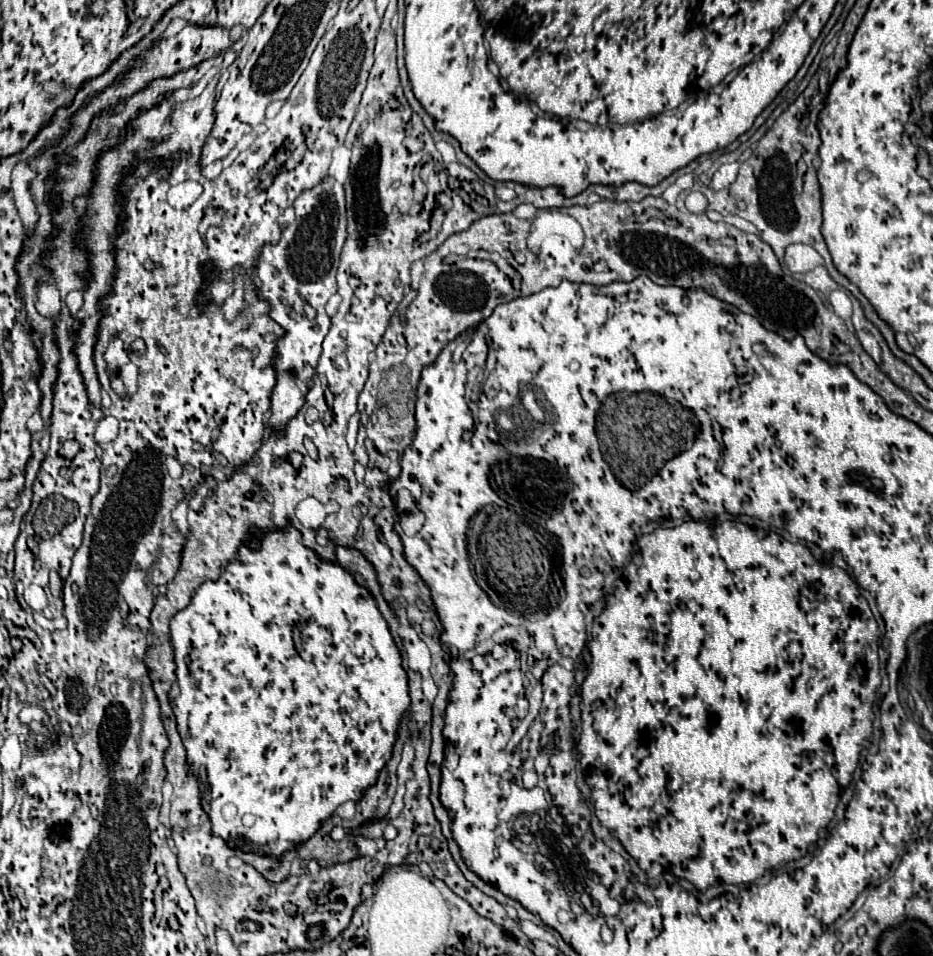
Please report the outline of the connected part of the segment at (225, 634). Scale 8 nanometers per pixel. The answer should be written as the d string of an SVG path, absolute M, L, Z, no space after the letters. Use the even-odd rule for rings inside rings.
M288 525L284 531L266 531L260 535L262 541L258 551L240 547L238 557L226 565L220 579L200 585L190 605L184 611L176 613L170 621L180 687L180 695L172 699L172 707L192 771L198 771L200 765L208 773L208 815L212 821L212 831L228 843L242 847L244 851L260 851L280 857L286 849L292 849L296 843L310 839L320 827L320 821L334 815L340 803L358 801L362 797L362 791L376 781L378 771L384 767L392 753L398 721L402 715L406 715L410 707L410 697L408 677L402 669L400 653L392 641L386 621L376 609L372 595L364 587L360 587L354 577L338 563L322 563L312 549L302 545L302 537L292 525ZM246 813L256 815L252 827L246 827L242 823L242 817Z

